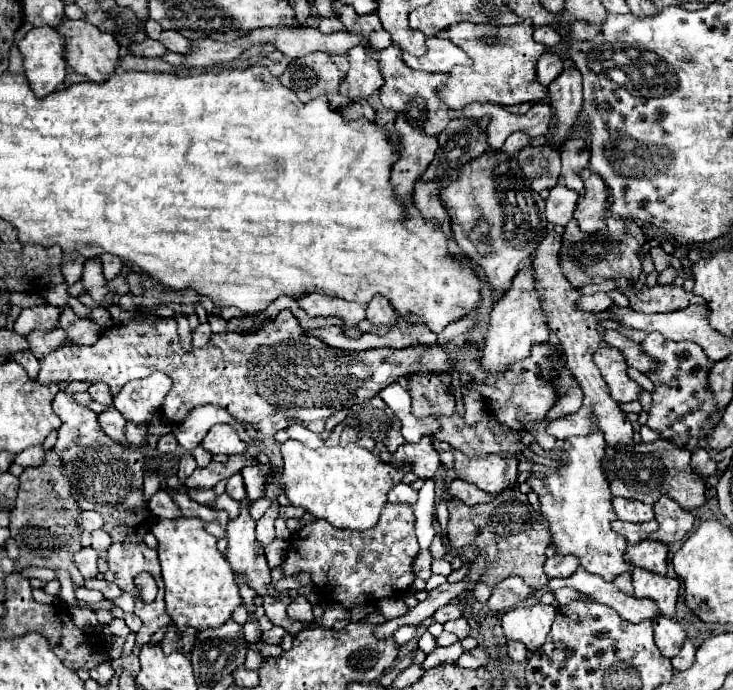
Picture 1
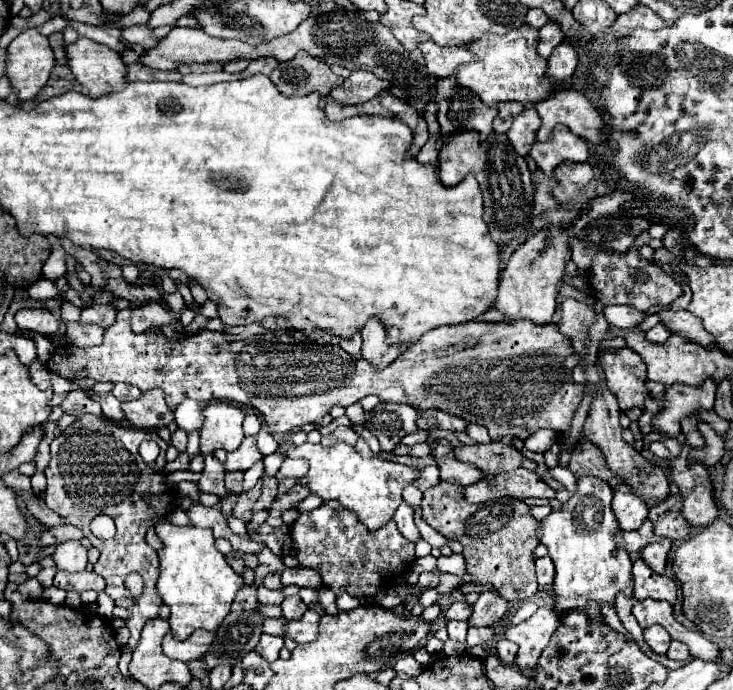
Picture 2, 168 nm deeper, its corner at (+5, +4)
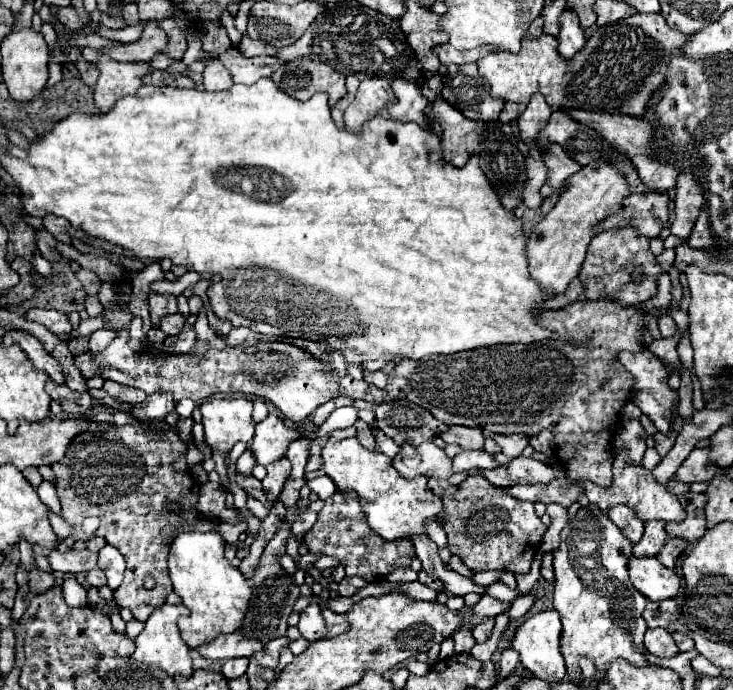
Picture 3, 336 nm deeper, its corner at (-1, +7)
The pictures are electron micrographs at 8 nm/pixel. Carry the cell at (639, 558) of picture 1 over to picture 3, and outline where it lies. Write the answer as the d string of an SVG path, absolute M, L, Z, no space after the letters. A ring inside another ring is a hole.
M669 538L669 540L663 544L661 552L657 554L657 560L659 560L663 566L667 566L667 568L673 570L679 554L685 552L687 546L689 546L689 542L683 540L683 538Z

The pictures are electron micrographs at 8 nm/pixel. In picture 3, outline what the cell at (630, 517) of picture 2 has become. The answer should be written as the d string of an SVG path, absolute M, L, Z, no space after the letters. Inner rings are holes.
M617 504L609 510L609 518L621 528L621 532L631 540L631 542L639 542L641 536L643 536L643 528L645 528L645 522L639 520L637 512L627 506L627 504Z

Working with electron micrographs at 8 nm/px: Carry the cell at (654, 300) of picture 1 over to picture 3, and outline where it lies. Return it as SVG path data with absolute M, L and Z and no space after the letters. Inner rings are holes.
M623 228L617 232L601 232L591 240L579 278L589 300L615 300L623 306L637 306L657 294L657 280L663 272L649 250L649 238L639 236L633 228Z

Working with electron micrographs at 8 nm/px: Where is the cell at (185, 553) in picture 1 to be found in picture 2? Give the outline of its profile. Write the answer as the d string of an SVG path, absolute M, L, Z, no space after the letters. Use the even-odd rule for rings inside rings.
M169 521L157 523L155 529L163 545L159 551L161 573L157 591L163 603L171 609L169 623L173 637L185 641L197 629L215 631L215 627L229 615L235 593L243 587L243 577L237 575L225 561L225 555L215 549L215 539L209 529L177 527Z

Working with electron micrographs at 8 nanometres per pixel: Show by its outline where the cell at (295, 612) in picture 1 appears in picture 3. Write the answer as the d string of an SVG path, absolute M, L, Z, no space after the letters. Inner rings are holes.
M311 602L311 604L301 612L301 620L299 620L297 628L299 628L301 636L307 638L309 642L325 638L325 622L323 622L323 616L321 616L321 608Z

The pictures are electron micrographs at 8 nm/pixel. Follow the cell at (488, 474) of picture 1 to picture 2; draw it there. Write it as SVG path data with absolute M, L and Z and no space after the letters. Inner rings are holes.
M429 443L429 449L431 449L431 455L435 457L437 467L441 471L441 481L457 483L461 487L467 487L467 485L473 485L473 483L483 479L483 475L481 475L481 471L477 471L477 467L457 461L453 451L449 449L449 445Z

